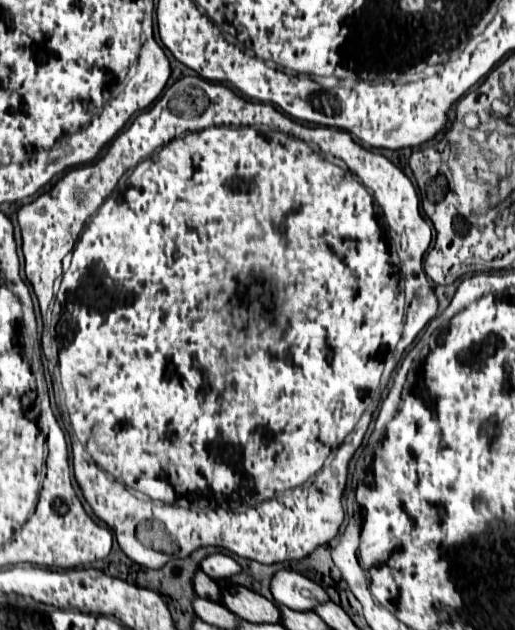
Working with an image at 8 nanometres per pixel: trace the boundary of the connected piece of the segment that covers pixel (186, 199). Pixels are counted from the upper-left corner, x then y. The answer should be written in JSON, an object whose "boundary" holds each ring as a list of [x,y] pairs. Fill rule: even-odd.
{"boundary":[[[183,77],[183,79],[179,79],[177,83],[173,83],[173,87],[169,87],[169,89],[167,89],[167,91],[165,91],[147,111],[139,113],[139,115],[135,117],[135,121],[131,123],[131,127],[125,129],[123,133],[119,133],[119,135],[115,137],[115,141],[109,145],[107,153],[105,153],[99,161],[95,161],[95,163],[91,163],[91,165],[83,165],[83,167],[77,167],[77,169],[71,169],[69,173],[65,173],[49,191],[45,191],[43,195],[39,195],[33,203],[23,205],[23,207],[19,209],[19,213],[17,213],[17,221],[19,221],[19,229],[21,229],[21,237],[23,237],[25,277],[27,277],[29,283],[33,285],[33,291],[35,291],[35,295],[37,295],[37,301],[39,301],[39,307],[41,307],[41,315],[43,318],[46,316],[47,309],[49,309],[49,301],[53,299],[53,283],[55,283],[55,279],[60,277],[63,273],[63,257],[65,258],[67,253],[73,251],[73,245],[75,245],[75,253],[77,253],[77,255],[89,255],[89,257],[73,257],[69,271],[63,275],[63,283],[61,283],[61,289],[59,289],[59,293],[57,293],[57,301],[59,301],[59,305],[61,305],[61,311],[55,313],[55,323],[51,325],[51,335],[53,335],[53,339],[55,339],[55,343],[57,343],[57,349],[59,349],[61,385],[63,385],[63,391],[65,391],[65,401],[67,401],[67,411],[69,411],[71,427],[73,427],[75,437],[79,439],[79,441],[75,438],[71,440],[73,457],[75,457],[75,453],[81,454],[84,451],[84,458],[89,461],[89,463],[85,463],[85,465],[75,465],[75,479],[77,479],[77,483],[79,483],[79,487],[81,487],[81,493],[83,493],[85,501],[91,505],[93,513],[95,513],[95,515],[115,533],[117,543],[119,543],[119,549],[121,549],[131,561],[135,561],[137,565],[149,567],[149,569],[161,569],[167,561],[171,561],[171,559],[185,559],[185,557],[189,557],[195,549],[199,549],[199,547],[209,547],[209,545],[211,545],[211,547],[227,549],[227,551],[231,551],[231,553],[235,553],[235,555],[239,555],[239,557],[251,559],[251,561],[259,561],[259,563],[265,563],[265,565],[273,565],[273,563],[283,563],[283,561],[299,561],[299,559],[307,557],[309,553],[313,553],[319,545],[325,545],[325,543],[329,543],[331,539],[335,539],[335,535],[339,533],[339,527],[341,527],[341,523],[343,523],[343,517],[345,517],[345,515],[343,515],[341,497],[343,497],[345,483],[347,483],[349,461],[351,461],[353,453],[361,446],[364,435],[371,422],[372,414],[382,401],[381,390],[385,387],[381,386],[381,373],[383,373],[383,367],[385,367],[385,365],[383,365],[383,363],[385,363],[385,355],[387,355],[387,351],[391,349],[391,343],[397,345],[397,347],[393,347],[393,354],[402,355],[399,353],[403,353],[403,351],[415,341],[415,338],[419,335],[419,331],[424,329],[429,323],[429,319],[437,315],[437,297],[435,297],[435,293],[433,293],[433,289],[431,289],[431,282],[423,267],[424,256],[432,240],[432,228],[429,227],[429,223],[427,223],[427,221],[421,217],[421,213],[419,213],[419,197],[417,197],[417,191],[415,191],[413,183],[409,181],[409,177],[407,177],[399,167],[395,167],[395,165],[379,151],[371,151],[365,149],[365,147],[361,147],[359,143],[355,143],[347,131],[337,131],[337,129],[331,129],[331,127],[307,127],[307,125],[295,123],[291,117],[279,113],[279,111],[277,111],[275,107],[271,107],[271,105],[245,101],[243,97],[239,97],[235,91],[231,91],[229,87],[225,87],[225,85],[221,85],[221,83],[209,83],[209,81],[203,81],[201,77]],[[199,109],[205,109],[205,111],[203,111],[203,115],[197,117],[197,111],[199,111]],[[125,173],[127,173],[127,183],[125,183],[125,189],[123,189],[123,185],[119,185],[119,183],[121,183],[121,177],[123,177]],[[331,453],[333,453],[333,461],[329,461],[329,465],[325,465],[325,461],[327,461],[327,457],[329,457]],[[151,519],[161,521],[163,527],[167,529],[167,533],[171,535],[171,537],[169,537],[169,547],[147,547],[147,545],[143,545],[141,541],[137,541],[137,525],[141,525],[143,521],[151,521]]]}

